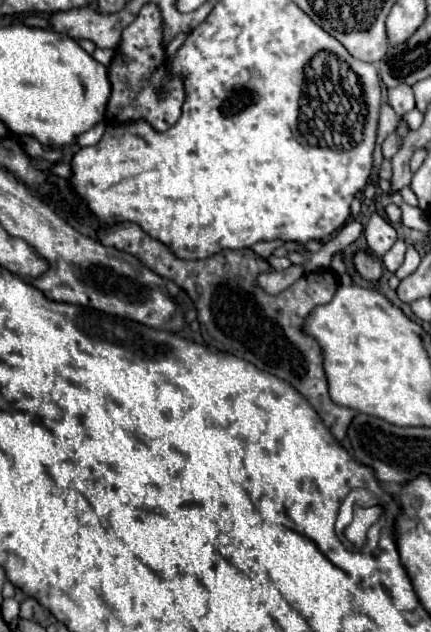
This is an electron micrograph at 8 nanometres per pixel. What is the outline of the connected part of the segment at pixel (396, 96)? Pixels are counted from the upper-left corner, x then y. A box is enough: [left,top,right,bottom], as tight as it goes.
[389,84,415,114]

